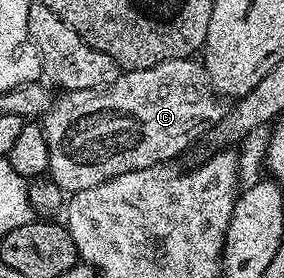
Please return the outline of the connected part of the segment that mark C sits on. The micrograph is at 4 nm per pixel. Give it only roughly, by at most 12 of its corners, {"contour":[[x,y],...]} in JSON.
{"contour":[[202,62],[123,71],[41,119],[63,193],[170,164],[223,119]]}

